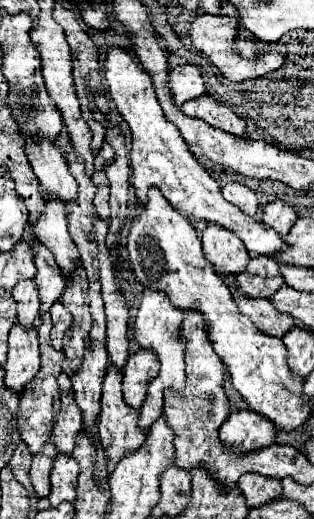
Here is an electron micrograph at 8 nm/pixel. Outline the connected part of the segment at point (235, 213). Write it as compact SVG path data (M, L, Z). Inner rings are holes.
M109 47L105 59L105 79L117 111L131 127L131 183L135 185L139 201L145 201L149 187L155 185L183 217L205 219L209 223L219 223L231 229L251 253L273 255L289 249L289 245L281 239L279 233L275 233L275 229L263 225L261 221L255 221L239 207L223 199L217 181L207 173L207 169L199 165L179 129L163 115L153 89L153 81L149 73L139 67L133 53L119 47Z

